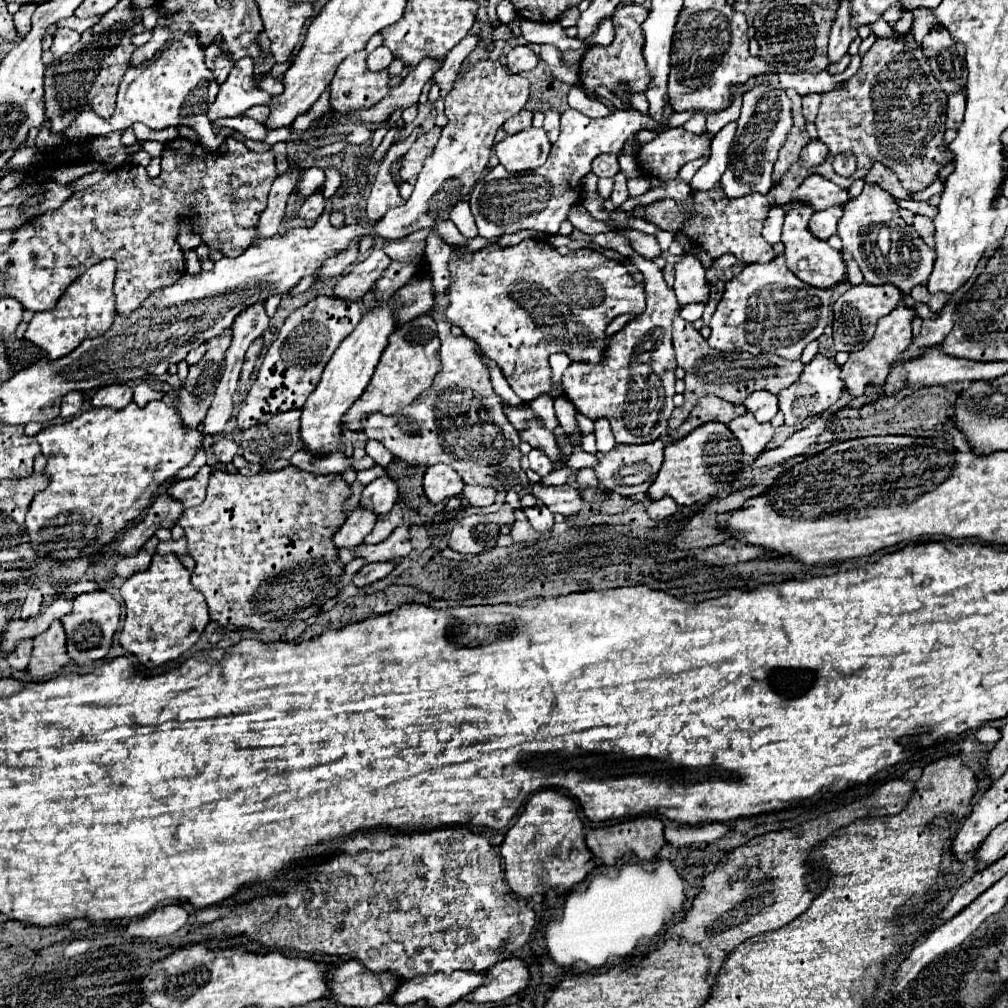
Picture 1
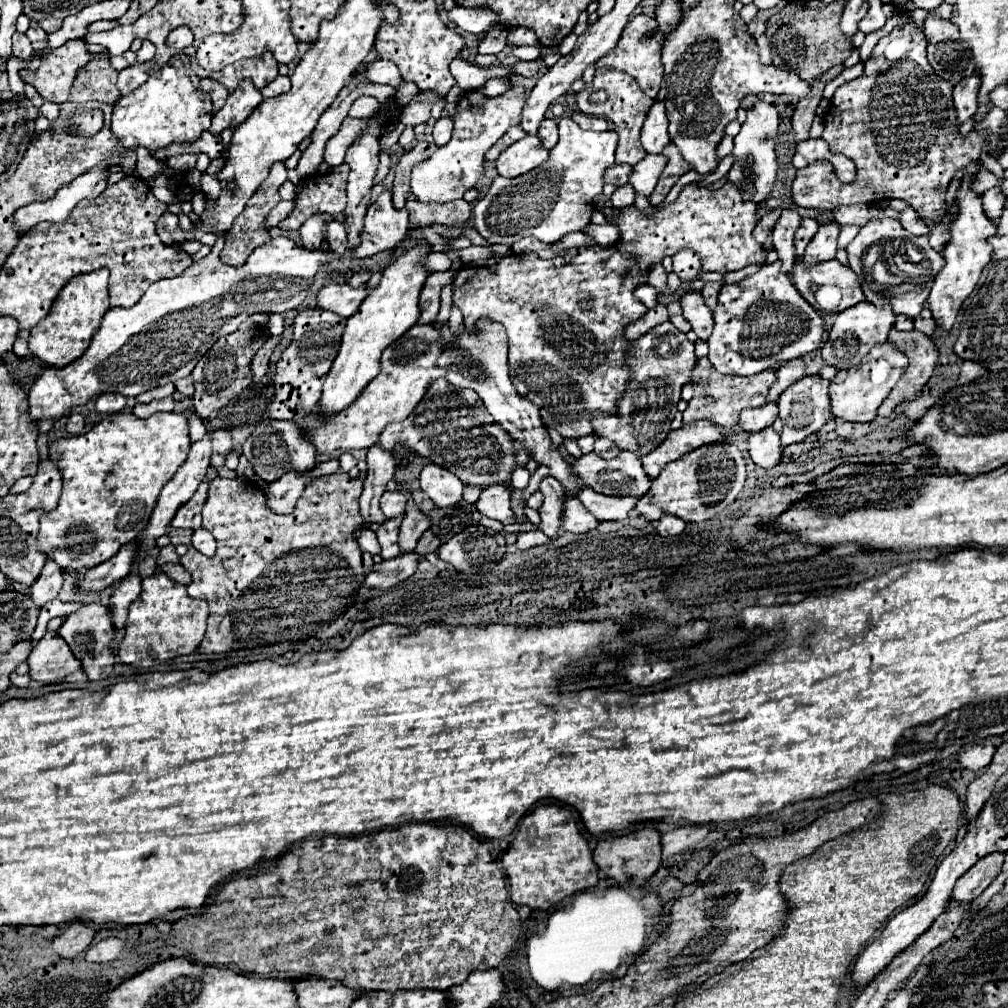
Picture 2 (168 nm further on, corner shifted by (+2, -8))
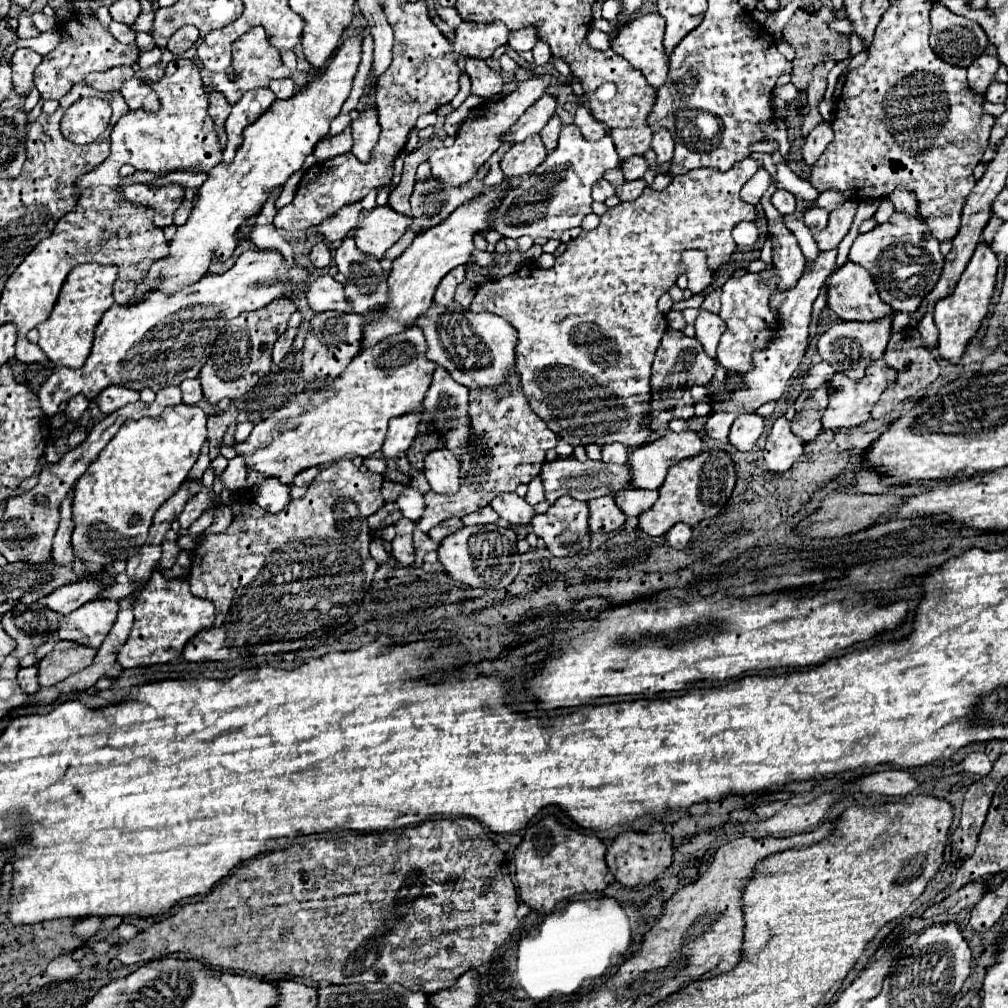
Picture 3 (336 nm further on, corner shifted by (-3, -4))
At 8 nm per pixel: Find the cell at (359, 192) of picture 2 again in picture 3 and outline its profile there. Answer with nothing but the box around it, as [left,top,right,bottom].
[352,104,380,162]

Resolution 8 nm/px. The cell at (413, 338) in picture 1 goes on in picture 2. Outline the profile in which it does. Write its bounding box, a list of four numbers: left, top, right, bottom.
[303,324,445,454]

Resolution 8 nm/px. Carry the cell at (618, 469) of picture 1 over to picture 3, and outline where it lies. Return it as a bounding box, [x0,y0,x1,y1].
[540,458,628,504]

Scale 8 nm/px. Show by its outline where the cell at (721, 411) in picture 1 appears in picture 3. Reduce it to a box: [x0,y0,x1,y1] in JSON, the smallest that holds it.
[628,430,702,490]

